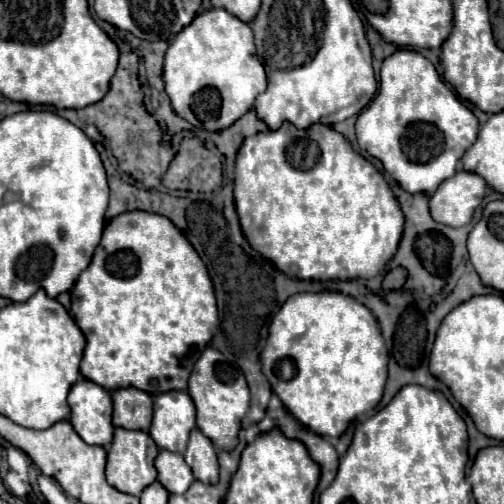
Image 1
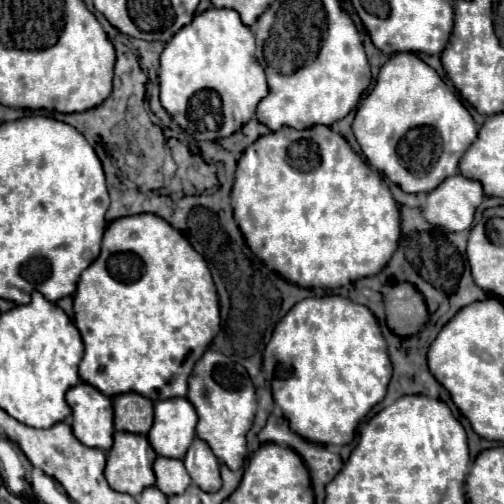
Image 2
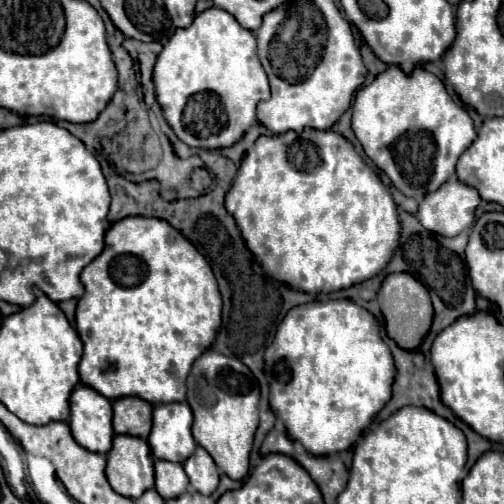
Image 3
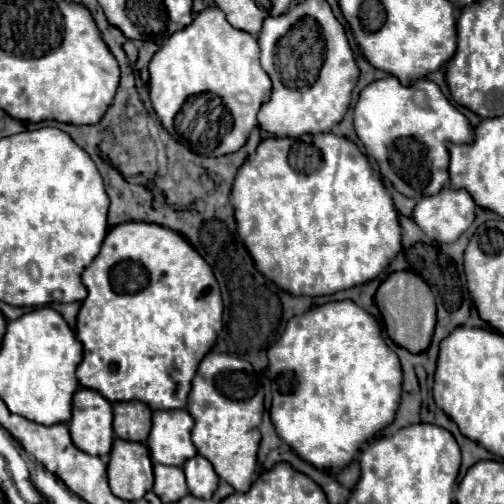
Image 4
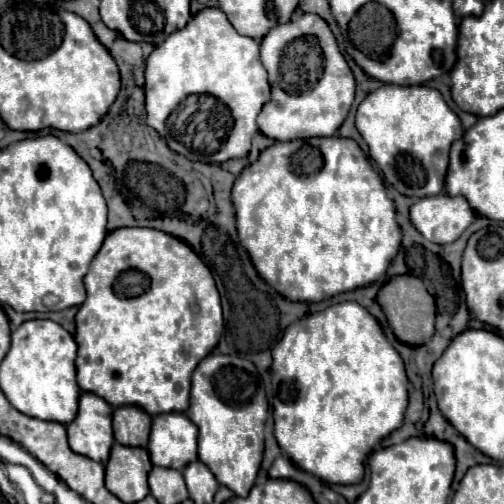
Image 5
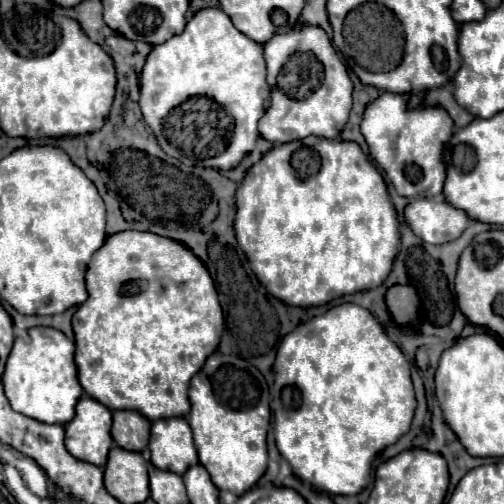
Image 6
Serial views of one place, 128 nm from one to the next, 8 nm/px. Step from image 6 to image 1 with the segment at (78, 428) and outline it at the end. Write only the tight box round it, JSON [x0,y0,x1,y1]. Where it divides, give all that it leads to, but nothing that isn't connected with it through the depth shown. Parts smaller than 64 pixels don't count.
[68,380,114,448]

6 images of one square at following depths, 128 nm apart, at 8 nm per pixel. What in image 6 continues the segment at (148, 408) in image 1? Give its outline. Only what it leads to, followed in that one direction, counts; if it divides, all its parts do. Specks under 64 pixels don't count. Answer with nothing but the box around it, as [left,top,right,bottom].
[112,410,150,452]

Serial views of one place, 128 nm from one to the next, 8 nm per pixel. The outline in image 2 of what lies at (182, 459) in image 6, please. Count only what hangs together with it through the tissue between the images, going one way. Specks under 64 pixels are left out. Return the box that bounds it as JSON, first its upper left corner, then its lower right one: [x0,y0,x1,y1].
[148,398,196,458]

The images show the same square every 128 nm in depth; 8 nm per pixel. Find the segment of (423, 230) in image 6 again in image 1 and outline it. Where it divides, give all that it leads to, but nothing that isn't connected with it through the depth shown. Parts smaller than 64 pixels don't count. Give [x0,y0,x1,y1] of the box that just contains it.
[430,170,486,228]

